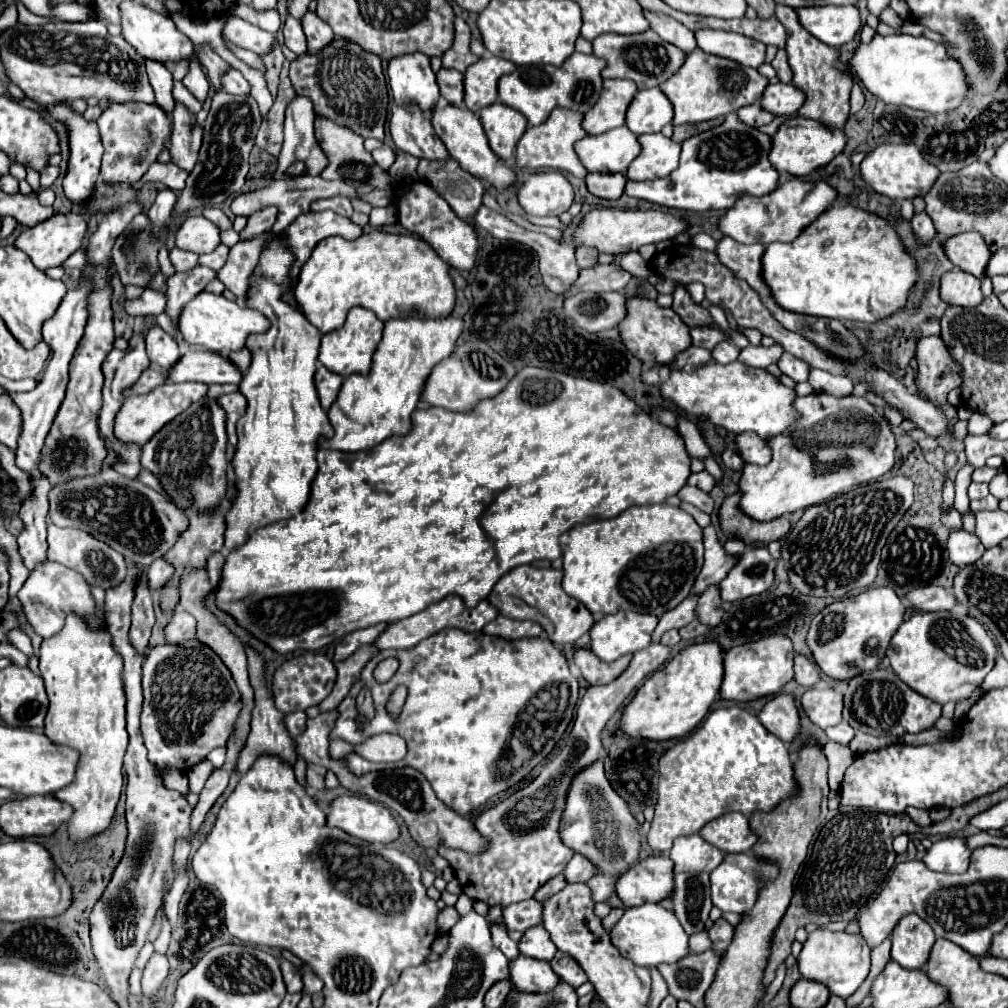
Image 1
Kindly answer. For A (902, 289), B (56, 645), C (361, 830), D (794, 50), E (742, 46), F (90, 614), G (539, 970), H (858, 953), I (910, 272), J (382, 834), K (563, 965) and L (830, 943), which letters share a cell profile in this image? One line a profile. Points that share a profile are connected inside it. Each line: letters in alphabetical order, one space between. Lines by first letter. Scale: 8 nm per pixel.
A I
B
C J
D
E
F
G
H L
K

